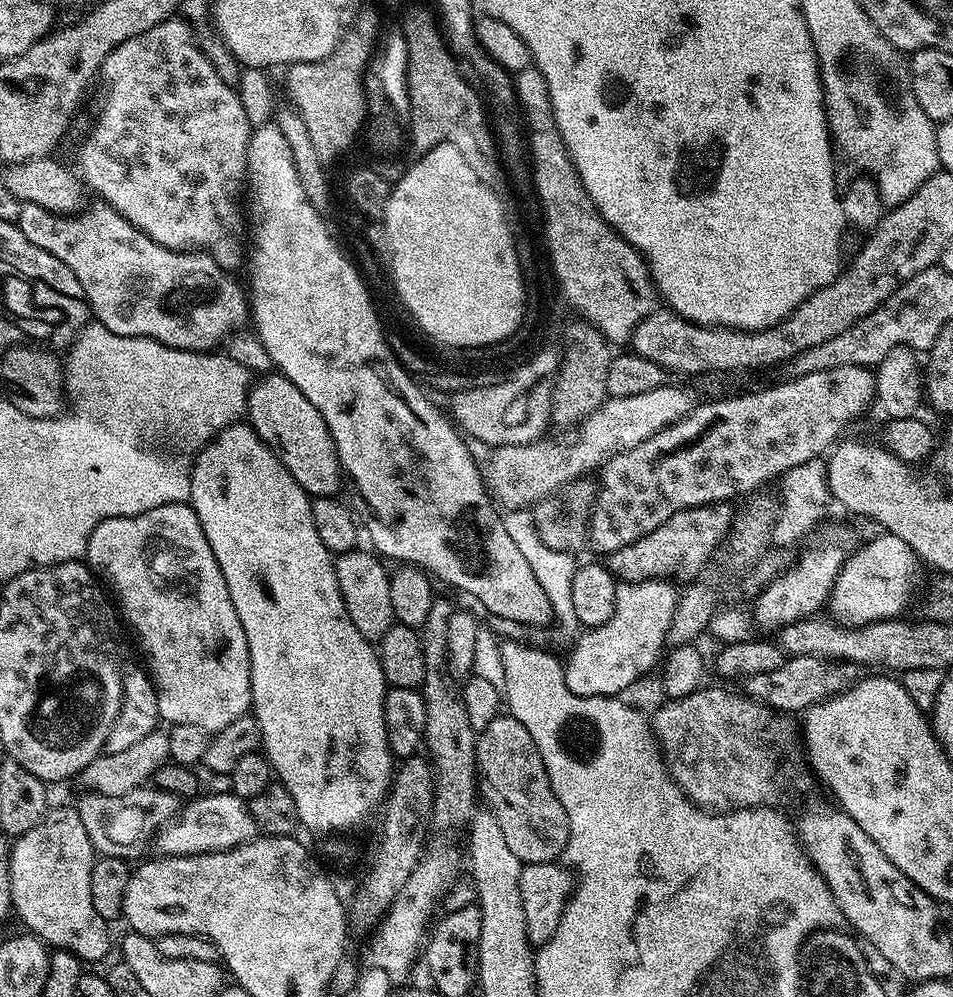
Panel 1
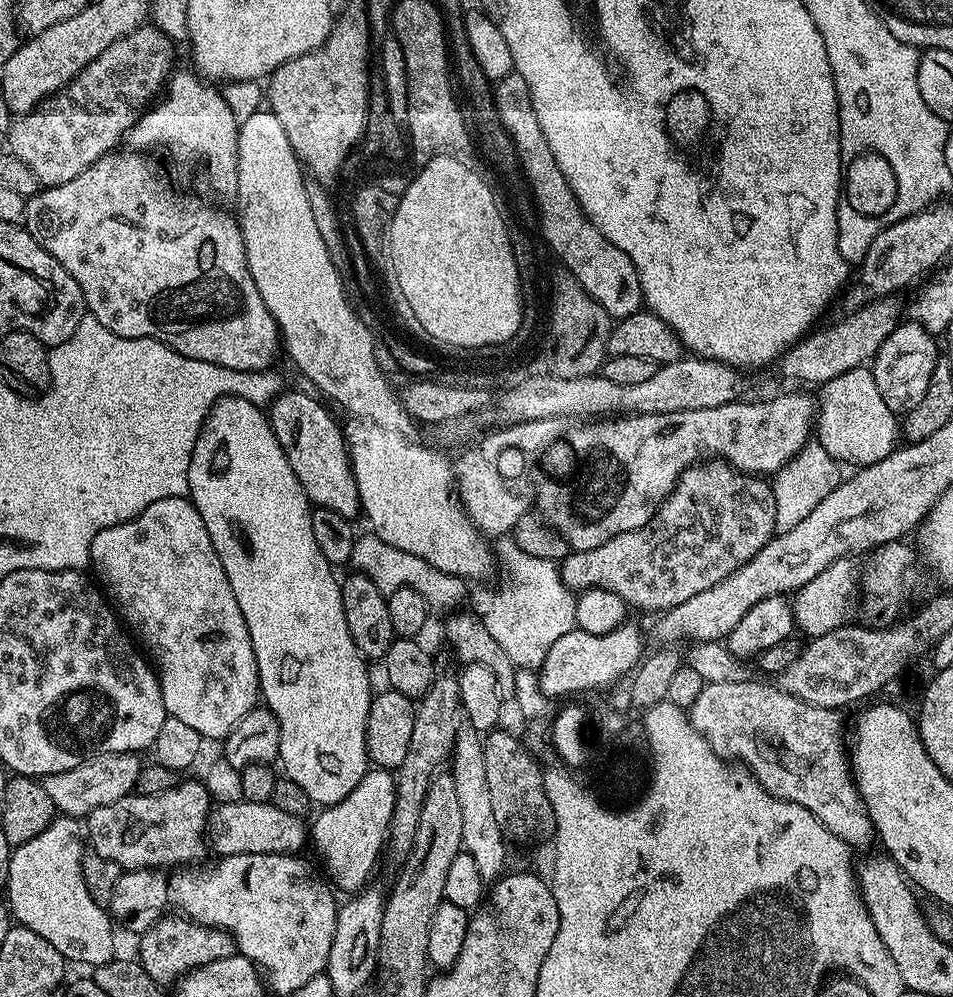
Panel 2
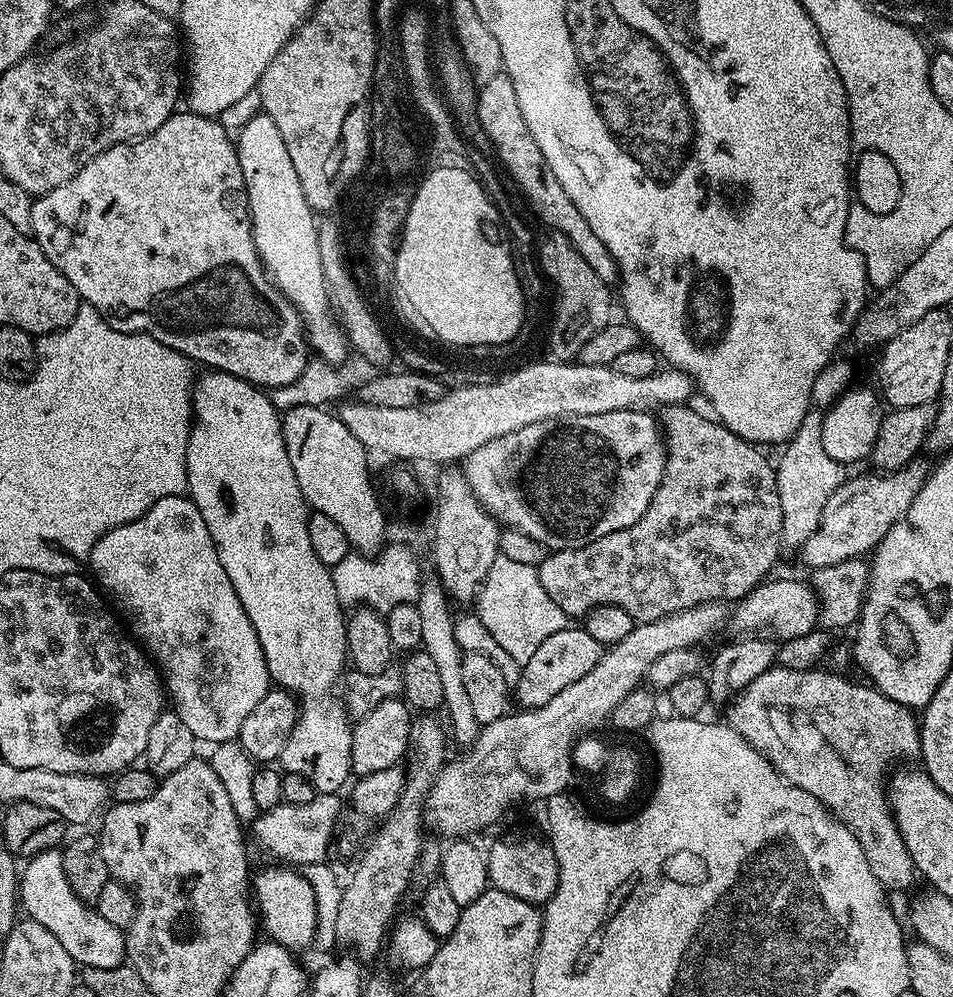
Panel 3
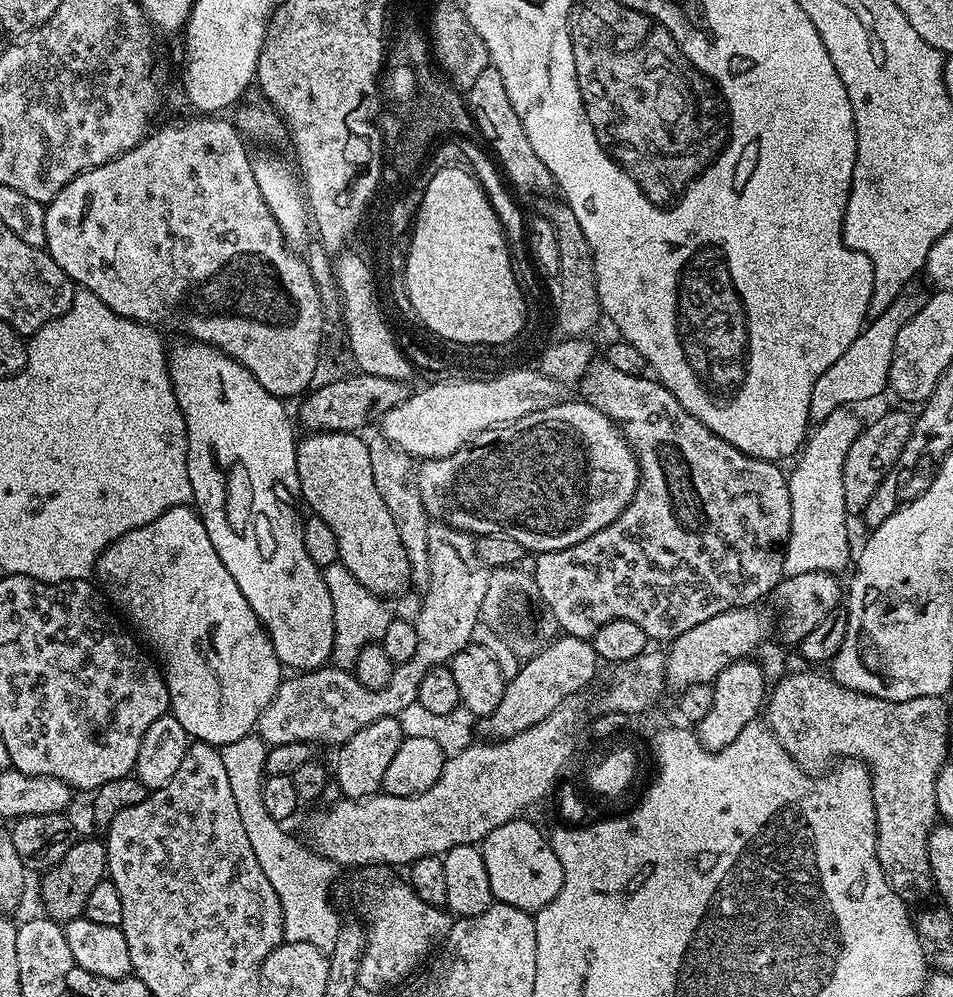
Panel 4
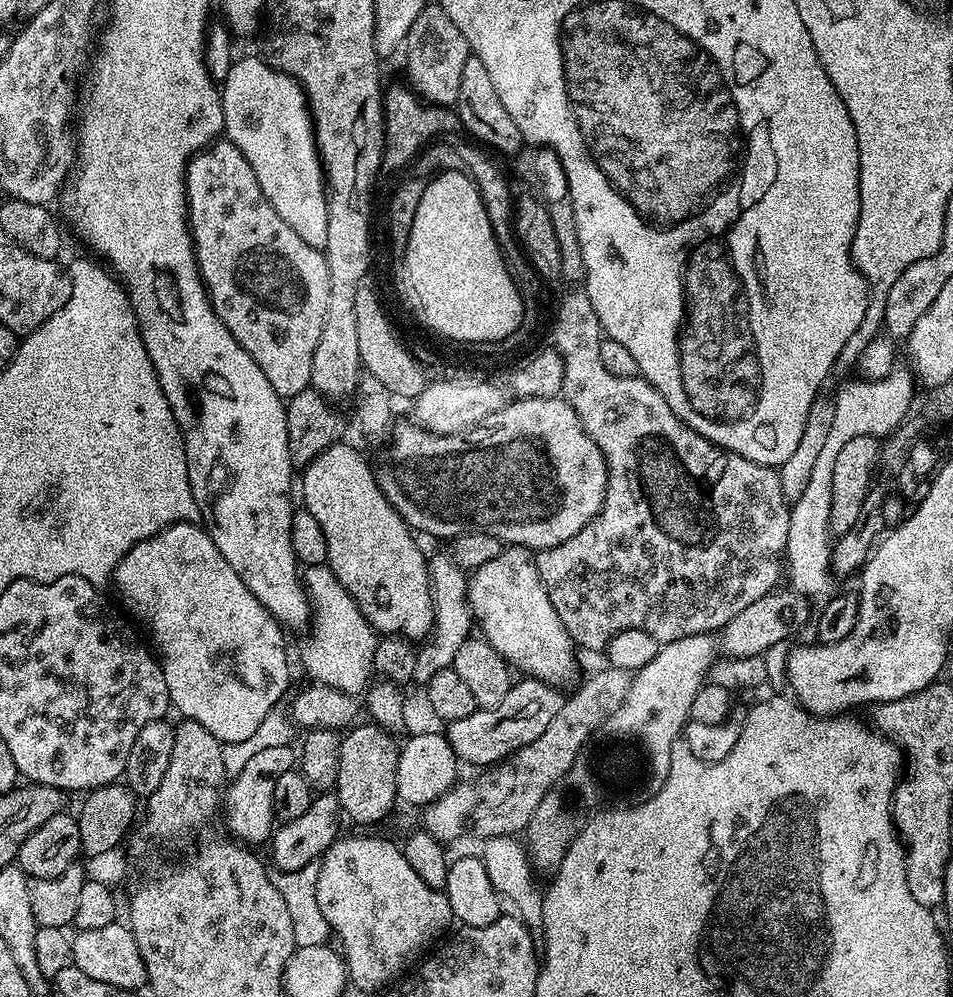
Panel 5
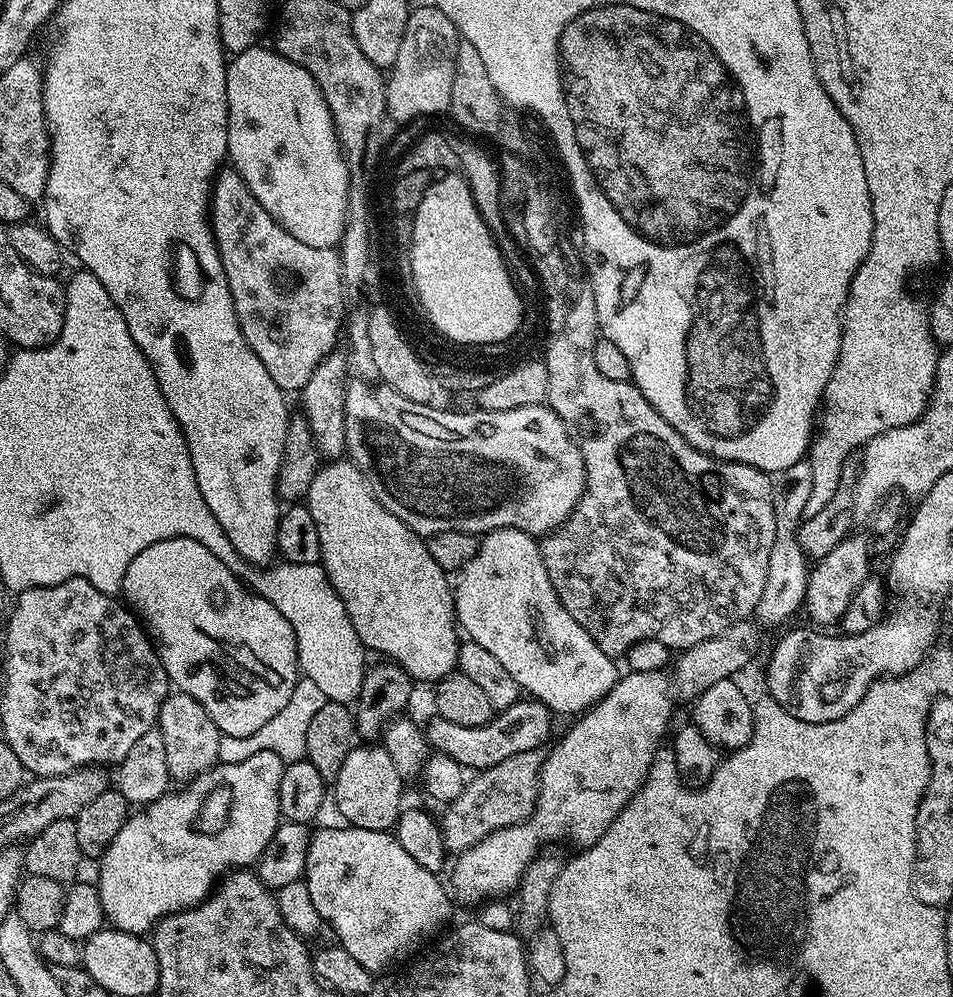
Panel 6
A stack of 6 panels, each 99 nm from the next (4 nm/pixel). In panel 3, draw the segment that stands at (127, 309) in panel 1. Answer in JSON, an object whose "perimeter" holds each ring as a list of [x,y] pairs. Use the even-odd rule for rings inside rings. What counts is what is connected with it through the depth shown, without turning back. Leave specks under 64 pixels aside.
{"perimeter":[[[177,110],[172,117],[158,130],[139,140],[126,144],[116,144],[110,150],[98,154],[70,182],[62,182],[62,186],[54,186],[45,196],[37,196],[32,201],[31,237],[37,246],[54,262],[54,266],[68,279],[70,286],[79,294],[81,301],[92,304],[98,314],[114,330],[133,332],[143,336],[152,336],[162,346],[170,346],[170,350],[178,350],[183,356],[197,365],[205,364],[208,370],[234,374],[239,380],[249,380],[261,390],[271,390],[278,386],[286,386],[286,382],[294,382],[298,374],[304,372],[310,359],[310,345],[304,330],[304,319],[300,312],[272,282],[271,276],[260,261],[256,242],[252,237],[252,217],[248,214],[248,195],[246,182],[242,178],[242,166],[238,166],[238,154],[233,137],[229,135],[219,119],[210,116],[199,116],[189,110]]]}

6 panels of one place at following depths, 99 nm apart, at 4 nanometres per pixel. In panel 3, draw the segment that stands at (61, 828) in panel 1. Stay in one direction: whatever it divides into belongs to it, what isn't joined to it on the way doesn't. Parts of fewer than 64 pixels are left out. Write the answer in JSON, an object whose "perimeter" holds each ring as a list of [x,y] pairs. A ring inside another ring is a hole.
{"perimeter":[[[59,849],[43,851],[42,854],[31,857],[25,864],[25,870],[20,874],[18,884],[18,896],[21,907],[27,912],[27,917],[46,926],[48,930],[61,942],[66,952],[70,954],[73,961],[81,967],[94,969],[114,969],[121,967],[126,960],[125,938],[123,929],[111,925],[96,911],[95,907],[81,902],[74,890],[70,887],[70,882],[66,879],[64,855]]]}

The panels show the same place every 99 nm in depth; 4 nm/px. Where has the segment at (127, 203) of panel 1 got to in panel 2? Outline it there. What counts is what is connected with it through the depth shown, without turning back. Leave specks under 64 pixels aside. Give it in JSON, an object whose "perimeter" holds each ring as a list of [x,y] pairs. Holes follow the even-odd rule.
{"perimeter":[[[180,70],[173,71],[172,75],[168,77],[166,91],[149,107],[137,120],[136,125],[129,130],[126,137],[126,144],[129,149],[135,150],[141,154],[152,154],[155,148],[161,148],[174,163],[180,168],[200,168],[200,184],[212,196],[228,196],[228,198],[235,197],[238,190],[238,134],[240,133],[240,126],[236,120],[233,111],[230,110],[226,104],[225,98],[219,87],[213,86],[207,79],[204,79],[199,72],[189,70],[189,72],[180,72]]]}

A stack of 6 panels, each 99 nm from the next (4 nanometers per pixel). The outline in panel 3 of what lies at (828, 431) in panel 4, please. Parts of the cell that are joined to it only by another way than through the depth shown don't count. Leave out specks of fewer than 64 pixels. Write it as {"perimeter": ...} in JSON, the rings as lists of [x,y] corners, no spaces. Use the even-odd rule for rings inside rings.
{"perimeter":[[[805,422],[791,440],[783,445],[780,464],[775,465],[778,498],[782,502],[782,544],[785,549],[799,550],[820,525],[822,510],[830,502],[830,494],[838,490],[846,479],[845,465],[830,458],[823,449],[822,424]]]}

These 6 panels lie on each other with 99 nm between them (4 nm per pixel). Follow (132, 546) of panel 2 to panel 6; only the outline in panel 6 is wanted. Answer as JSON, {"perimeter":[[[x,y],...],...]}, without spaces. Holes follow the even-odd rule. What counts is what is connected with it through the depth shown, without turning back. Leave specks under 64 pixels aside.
{"perimeter":[[[179,536],[146,546],[126,570],[122,596],[142,621],[169,681],[203,706],[221,734],[234,738],[254,734],[290,702],[298,679],[296,635],[290,622],[269,600],[253,592],[214,558],[202,542]]]}

